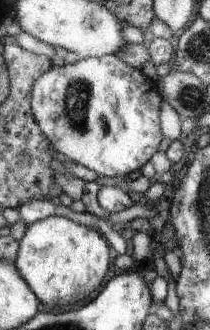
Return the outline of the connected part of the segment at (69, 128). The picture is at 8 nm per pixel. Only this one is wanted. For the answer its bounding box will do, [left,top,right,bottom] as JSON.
[32,55,162,176]

